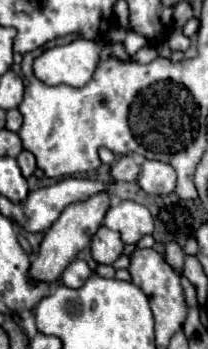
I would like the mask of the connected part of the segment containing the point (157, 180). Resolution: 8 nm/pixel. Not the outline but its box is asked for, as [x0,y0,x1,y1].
[137,160,177,194]

